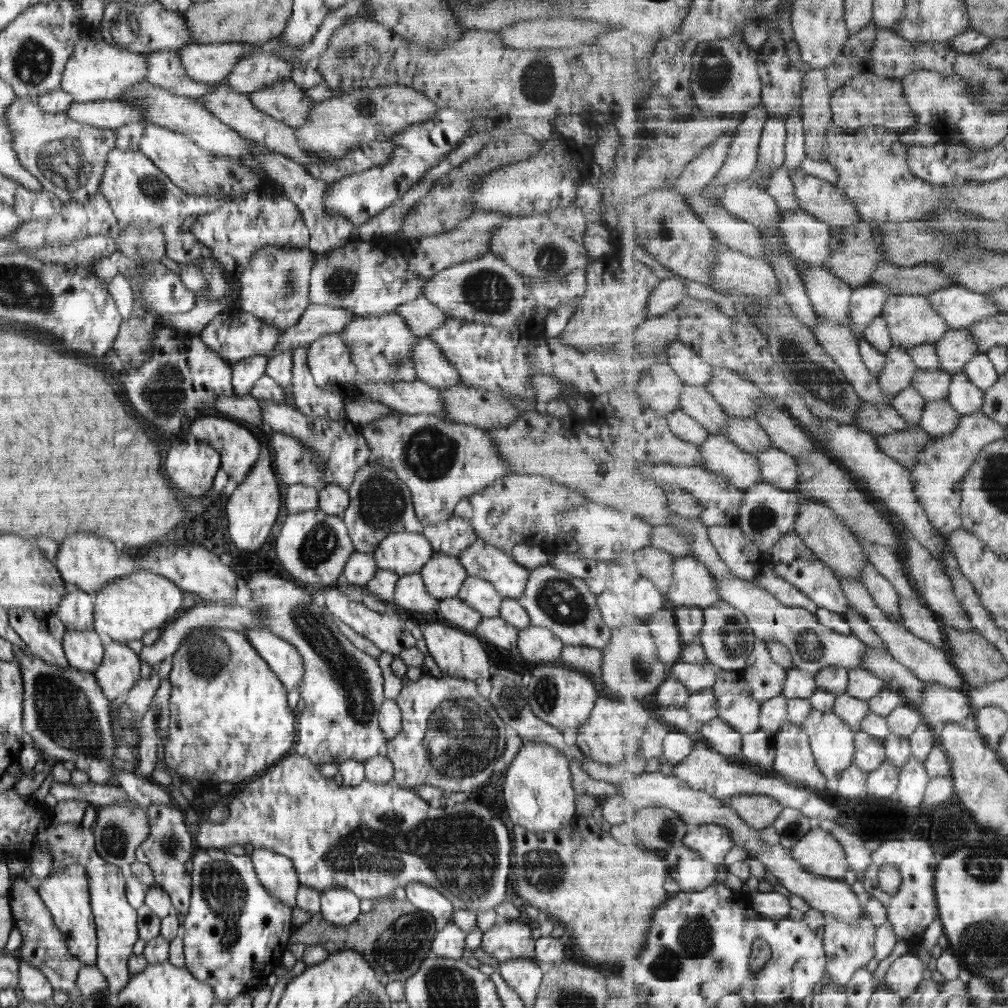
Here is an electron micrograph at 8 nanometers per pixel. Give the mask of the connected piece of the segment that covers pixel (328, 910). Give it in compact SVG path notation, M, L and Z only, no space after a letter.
M340 886L319 893L321 915L333 925L349 926L360 916L360 899Z

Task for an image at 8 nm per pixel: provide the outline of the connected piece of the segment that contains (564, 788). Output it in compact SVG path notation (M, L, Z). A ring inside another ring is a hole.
M525 742L511 761L502 786L508 816L513 824L532 832L558 831L570 826L576 818L570 762L559 751L545 743Z

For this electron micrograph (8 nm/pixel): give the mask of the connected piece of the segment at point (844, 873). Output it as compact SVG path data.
M813 828L793 846L793 855L810 871L835 879L851 879L853 870L846 847L832 832Z

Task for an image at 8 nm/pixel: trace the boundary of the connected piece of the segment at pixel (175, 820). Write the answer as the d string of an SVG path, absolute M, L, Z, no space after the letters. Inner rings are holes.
M152 804L146 812L151 831L147 839L137 848L136 858L152 869L155 885L170 895L174 913L183 917L190 906L192 882L191 873L186 871L186 862L196 851L192 844L190 828L181 812L170 805Z

